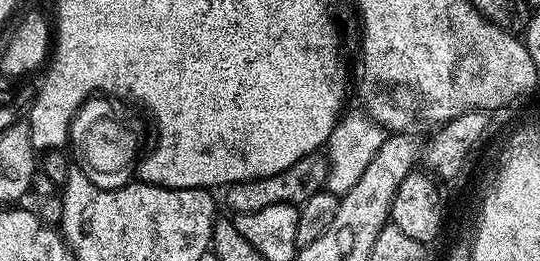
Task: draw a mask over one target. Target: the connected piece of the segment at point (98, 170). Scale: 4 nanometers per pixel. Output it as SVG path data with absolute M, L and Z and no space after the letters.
M105 97L88 98L75 113L69 134L69 143L78 159L78 168L91 183L102 190L120 189L128 184L138 158L134 133L117 121L110 104L112 105L112 102Z

